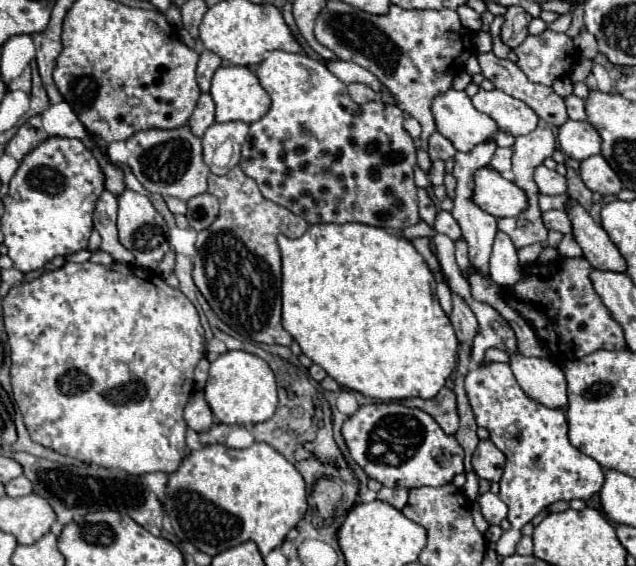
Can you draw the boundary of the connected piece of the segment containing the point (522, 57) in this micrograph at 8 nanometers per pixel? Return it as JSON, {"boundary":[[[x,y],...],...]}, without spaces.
{"boundary":[[[545,29],[539,35],[527,35],[525,41],[513,51],[519,57],[517,67],[531,83],[541,85],[553,85],[555,79],[569,75],[577,59],[573,39],[551,29]]]}

